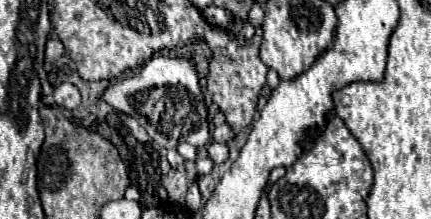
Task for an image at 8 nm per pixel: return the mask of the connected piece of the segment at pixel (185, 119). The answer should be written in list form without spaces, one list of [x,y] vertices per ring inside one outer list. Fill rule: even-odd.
[[[155,54],[141,66],[139,74],[125,76],[109,84],[103,90],[101,100],[113,106],[115,110],[133,116],[147,130],[151,140],[161,148],[175,148],[181,138],[185,138],[185,142],[189,142],[195,148],[205,148],[209,144],[211,134],[207,122],[205,96],[199,86],[195,60],[191,56],[165,58],[161,54]],[[173,92],[175,92],[175,110],[165,110],[165,106],[171,102]]]

